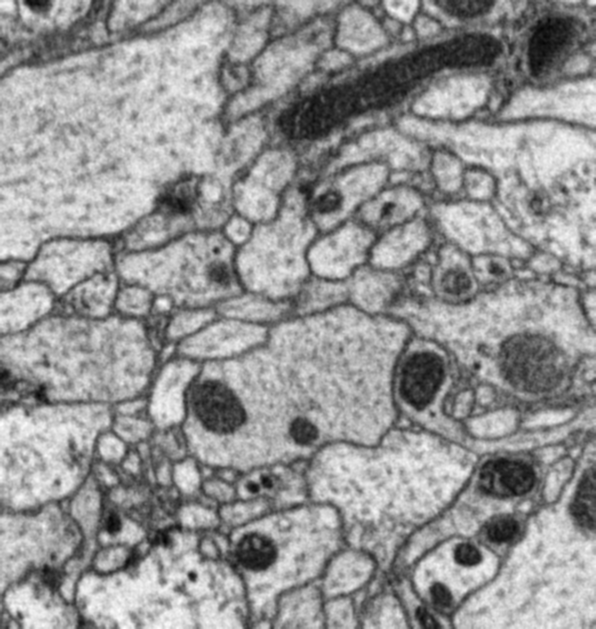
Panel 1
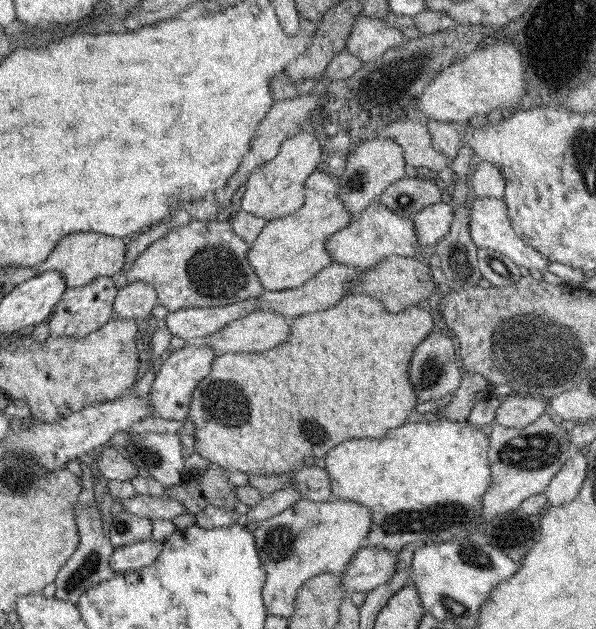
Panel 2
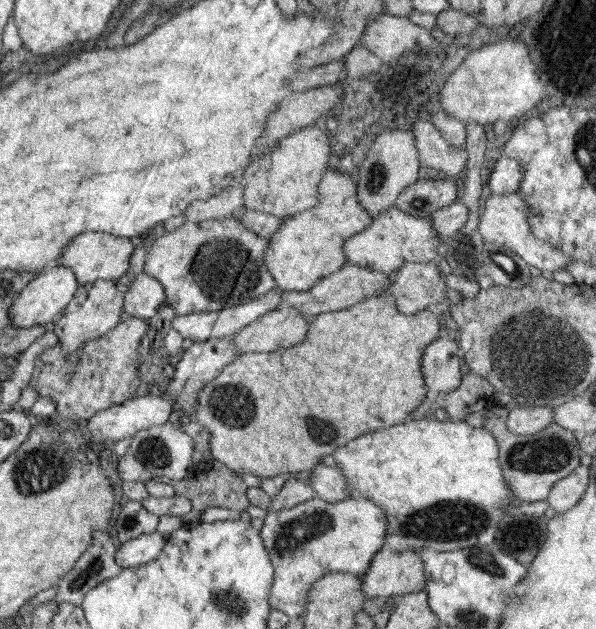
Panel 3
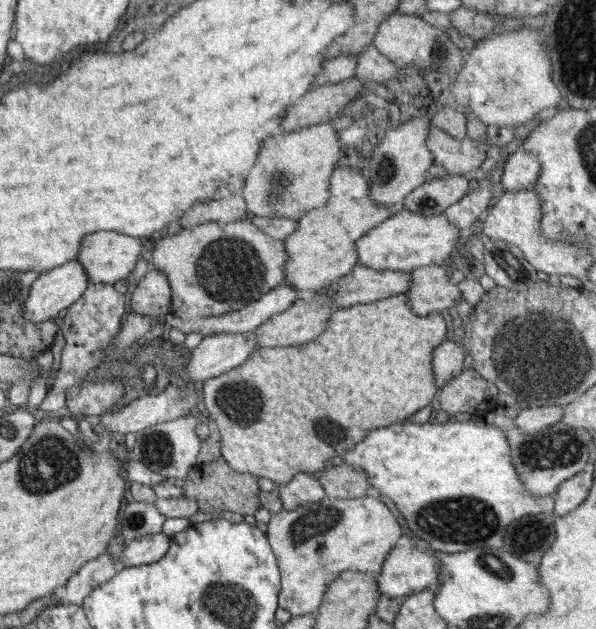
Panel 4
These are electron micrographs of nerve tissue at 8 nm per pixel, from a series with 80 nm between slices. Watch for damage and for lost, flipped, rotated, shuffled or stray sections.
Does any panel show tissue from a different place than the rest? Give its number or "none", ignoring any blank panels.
none

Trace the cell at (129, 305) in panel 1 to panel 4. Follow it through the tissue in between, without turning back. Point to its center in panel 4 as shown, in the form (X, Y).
(152, 298)

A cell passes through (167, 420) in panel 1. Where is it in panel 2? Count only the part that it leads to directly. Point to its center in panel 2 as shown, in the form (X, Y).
(178, 377)

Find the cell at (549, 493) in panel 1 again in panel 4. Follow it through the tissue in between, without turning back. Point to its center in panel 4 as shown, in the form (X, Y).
(569, 497)

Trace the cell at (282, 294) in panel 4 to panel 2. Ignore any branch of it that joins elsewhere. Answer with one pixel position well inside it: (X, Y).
(188, 323)

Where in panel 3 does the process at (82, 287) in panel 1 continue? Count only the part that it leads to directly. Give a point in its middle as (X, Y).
(96, 310)

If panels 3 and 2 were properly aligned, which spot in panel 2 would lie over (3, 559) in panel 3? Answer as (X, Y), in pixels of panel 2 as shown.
(1, 560)

